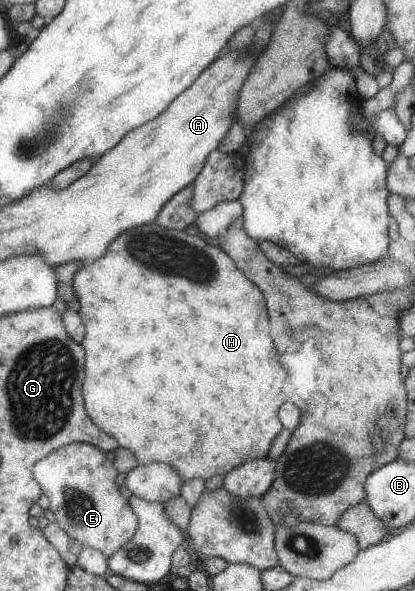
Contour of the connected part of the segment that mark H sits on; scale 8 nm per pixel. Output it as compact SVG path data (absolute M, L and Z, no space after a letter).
M155 222L145 223L121 232L103 258L85 262L75 275L74 287L80 302L79 311L87 326L83 346L87 350L85 402L89 406L89 414L93 414L92 419L101 430L113 435L121 447L133 452L139 465L165 462L175 467L183 480L201 478L205 481L217 474L227 474L235 466L263 458L267 454L273 436L281 430L277 408L287 401L287 396L281 392L285 372L279 366L277 354L271 346L263 296L249 282L249 278L245 278L244 272L229 255L219 247L207 244L199 234L189 235L185 231L167 230Z

